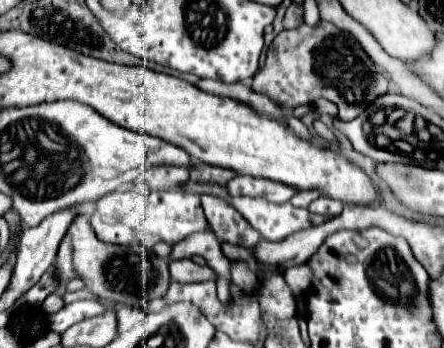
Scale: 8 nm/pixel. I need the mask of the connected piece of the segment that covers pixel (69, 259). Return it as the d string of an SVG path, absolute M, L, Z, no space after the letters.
M83 212L75 214L65 238L59 244L59 252L53 262L53 274L59 286L65 286L73 278L81 278L87 290L91 290L99 298L109 298L113 302L127 304L127 306L147 304L151 310L163 306L161 296L165 294L165 288L169 286L171 280L167 262L157 258L141 242L119 246L119 244L107 244L99 240Z

